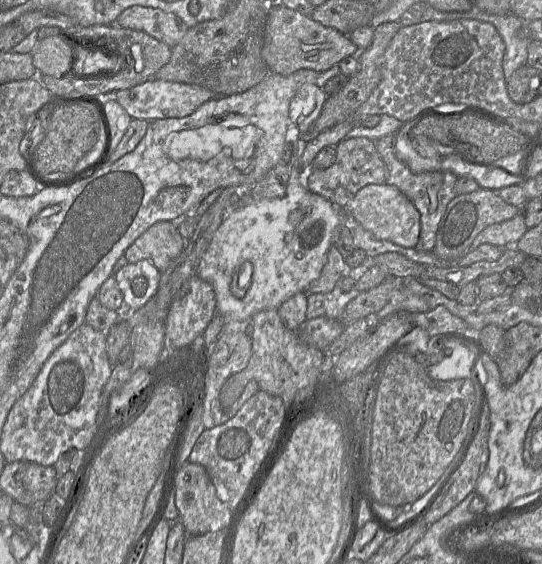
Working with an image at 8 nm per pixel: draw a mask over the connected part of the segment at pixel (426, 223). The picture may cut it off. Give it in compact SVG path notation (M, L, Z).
M387 135L375 141L375 147L388 170L388 178L386 184L397 187L416 207L420 214L420 235L416 250L422 252L433 251L436 244L436 234L440 221L445 213L445 210L451 200L456 196L455 184L458 177L449 171L430 171L423 173L413 172L403 161L401 161L395 151L395 137L394 135Z

